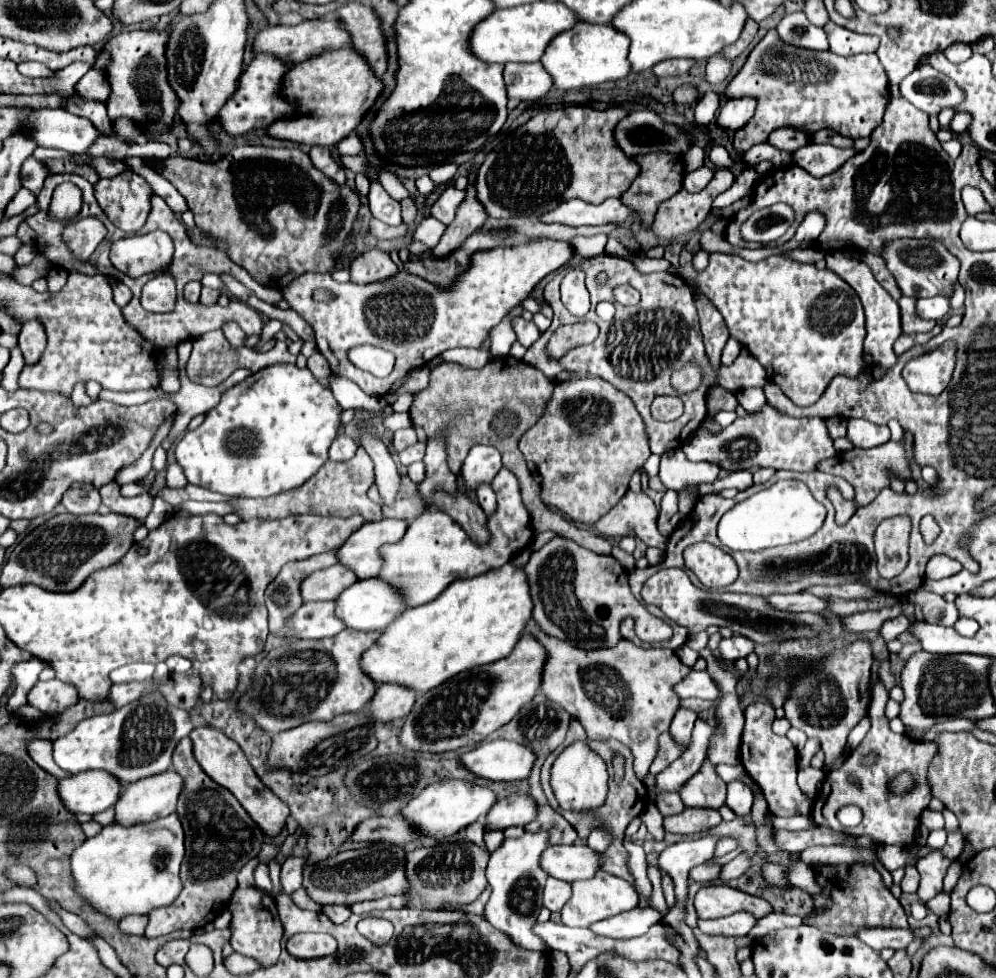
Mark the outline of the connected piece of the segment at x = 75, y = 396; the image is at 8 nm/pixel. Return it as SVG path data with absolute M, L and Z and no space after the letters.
M78 383L76 385L76 389L72 391L72 403L76 405L76 407L82 407L82 405L88 405L88 403L92 403L92 399L86 395L86 389L84 389L84 383Z

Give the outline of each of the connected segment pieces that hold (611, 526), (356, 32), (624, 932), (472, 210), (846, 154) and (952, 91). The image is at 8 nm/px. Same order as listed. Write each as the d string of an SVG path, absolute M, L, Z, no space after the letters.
M628 491L618 505L602 517L598 523L594 523L594 529L602 533L604 537L624 537L628 533L640 537L648 547L666 549L666 537L662 541L662 535L656 527L658 509L654 501L644 493L632 493Z
M350 1L338 9L338 15L352 37L352 45L364 53L378 77L384 75L388 69L388 49L378 13L368 5Z
M636 907L630 911L624 911L620 915L614 915L610 919L598 921L594 925L590 925L590 929L596 935L606 935L612 939L632 939L632 937L640 937L644 935L652 925L662 921L662 913L654 907Z
M468 185L466 191L468 191L466 201L456 211L456 219L446 227L440 243L432 249L432 253L436 253L436 257L444 257L444 253L448 253L448 249L456 249L456 245L462 245L466 241L466 237L470 237L474 231L478 231L484 225L484 221L488 219L484 207L476 199L476 189L472 185Z
M814 143L794 151L792 163L802 167L814 177L823 177L836 171L854 153L856 153L854 149L838 149L828 143Z
M920 65L904 77L900 93L930 117L936 117L946 107L956 107L964 97L954 81L942 73L936 73L930 65Z

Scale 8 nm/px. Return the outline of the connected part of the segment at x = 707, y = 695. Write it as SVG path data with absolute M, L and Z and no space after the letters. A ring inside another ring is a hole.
M692 671L684 681L680 681L674 691L686 699L686 697L700 697L700 699L712 699L716 701L720 697L720 689L716 681L708 675L708 671Z

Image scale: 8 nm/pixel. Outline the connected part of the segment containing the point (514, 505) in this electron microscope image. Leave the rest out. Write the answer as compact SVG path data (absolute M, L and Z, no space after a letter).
M500 469L492 479L492 489L496 493L496 511L488 515L486 527L490 531L490 539L486 543L476 543L468 537L468 533L452 521L444 511L426 511L418 519L408 525L408 533L392 545L382 547L384 567L380 577L392 581L402 595L406 597L410 607L424 605L434 601L452 581L470 579L490 569L502 567L512 561L514 555L528 549L534 539L534 531L530 525L530 513L522 503L520 485L512 471Z

